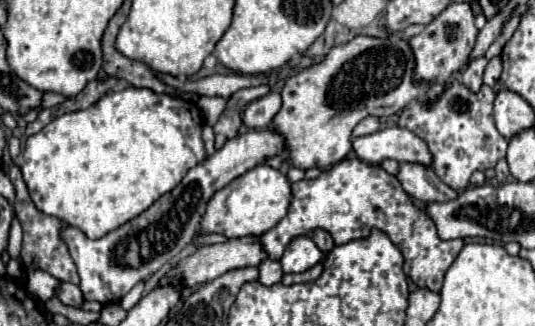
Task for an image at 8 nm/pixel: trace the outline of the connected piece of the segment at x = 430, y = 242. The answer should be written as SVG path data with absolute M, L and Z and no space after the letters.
M346 157L332 169L322 171L318 179L302 179L292 183L292 203L288 215L270 231L260 235L260 241L270 259L280 259L286 245L300 235L314 229L324 229L332 235L336 245L370 237L370 231L384 231L390 241L404 255L404 273L420 289L438 293L442 289L444 273L454 263L458 251L464 247L462 239L442 241L436 233L432 219L412 205L394 175L388 175L378 165L364 163L358 157Z

